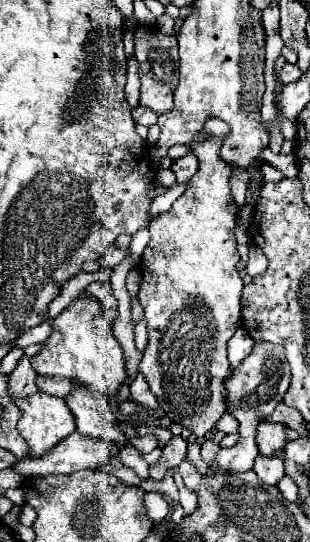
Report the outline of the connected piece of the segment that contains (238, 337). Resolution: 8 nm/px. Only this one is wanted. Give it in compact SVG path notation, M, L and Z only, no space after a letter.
M239 327L227 344L227 356L232 369L250 354L253 345L253 340L242 327Z

